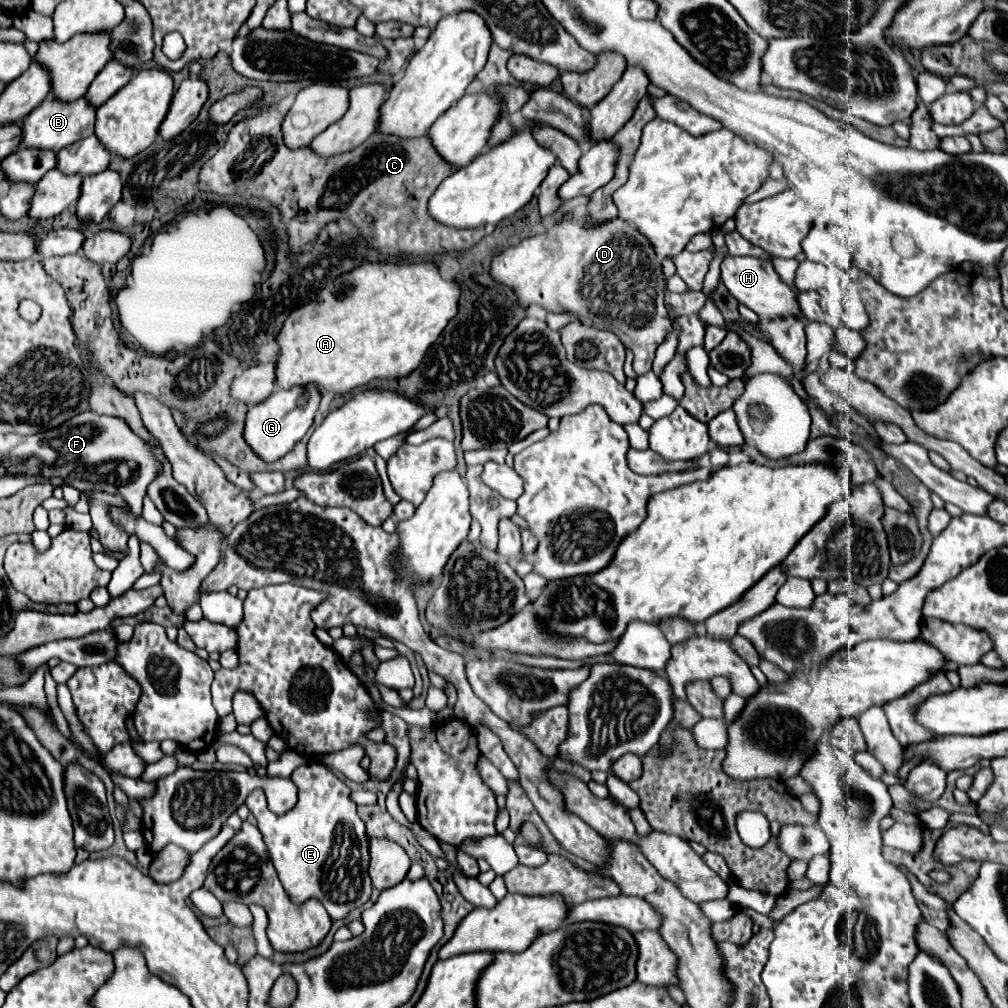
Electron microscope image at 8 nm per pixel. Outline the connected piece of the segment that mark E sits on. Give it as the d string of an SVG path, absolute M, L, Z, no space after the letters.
M321 762L303 764L293 772L293 782L299 788L297 804L283 816L273 814L268 808L265 792L255 789L245 800L249 810L257 818L257 828L263 834L267 850L277 868L279 880L293 902L301 904L309 898L317 898L333 920L347 916L353 908L365 904L371 896L371 878L367 874L369 868L369 836L363 820L357 814L357 804L351 800L351 788L339 780L333 770L329 770Z

